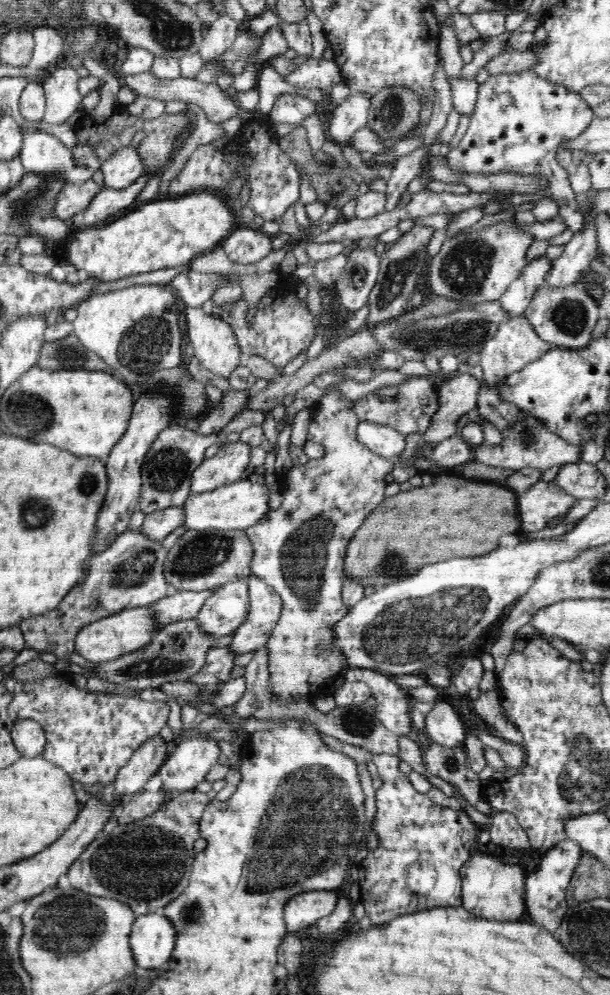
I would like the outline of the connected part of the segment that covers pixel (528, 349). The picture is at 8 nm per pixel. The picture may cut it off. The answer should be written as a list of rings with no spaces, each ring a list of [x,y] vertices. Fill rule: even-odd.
[[[524,314],[501,322],[496,328],[494,336],[484,343],[480,352],[480,366],[482,366],[483,374],[483,381],[480,381],[480,385],[497,385],[509,374],[520,372],[527,364],[542,358],[542,355],[546,354],[548,350],[552,350],[553,347],[550,343],[540,339]]]

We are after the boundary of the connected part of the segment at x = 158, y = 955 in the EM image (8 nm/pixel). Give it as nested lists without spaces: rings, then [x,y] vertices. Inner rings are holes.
[[[162,914],[138,915],[130,932],[130,947],[136,967],[165,968],[176,946],[174,923]]]

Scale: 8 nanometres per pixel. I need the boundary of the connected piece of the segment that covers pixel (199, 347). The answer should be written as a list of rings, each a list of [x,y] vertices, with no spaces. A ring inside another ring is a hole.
[[[187,307],[188,338],[202,367],[227,378],[243,363],[234,329],[220,317],[204,313],[202,307]]]

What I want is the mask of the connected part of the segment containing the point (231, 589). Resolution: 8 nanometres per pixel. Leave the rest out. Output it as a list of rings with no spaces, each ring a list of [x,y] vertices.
[[[239,577],[215,587],[195,620],[203,632],[220,638],[232,635],[248,611],[249,586],[246,578]]]

